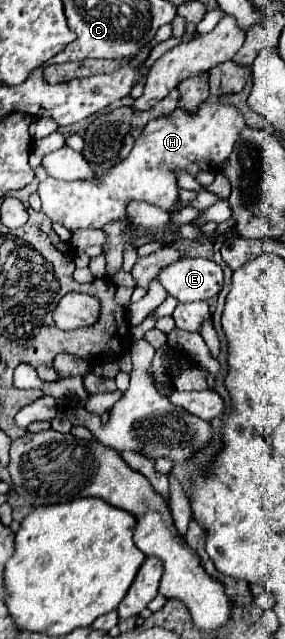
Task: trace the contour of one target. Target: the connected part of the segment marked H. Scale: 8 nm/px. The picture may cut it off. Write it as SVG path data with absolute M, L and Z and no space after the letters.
M208 101L196 115L176 109L170 117L150 121L136 139L128 159L114 165L106 175L100 175L94 181L58 181L52 177L40 181L38 195L42 199L42 211L70 231L102 229L102 225L110 221L124 219L126 203L130 199L146 201L168 211L178 201L174 169L186 169L192 175L198 171L216 171L232 153L242 127L244 119L232 105Z

